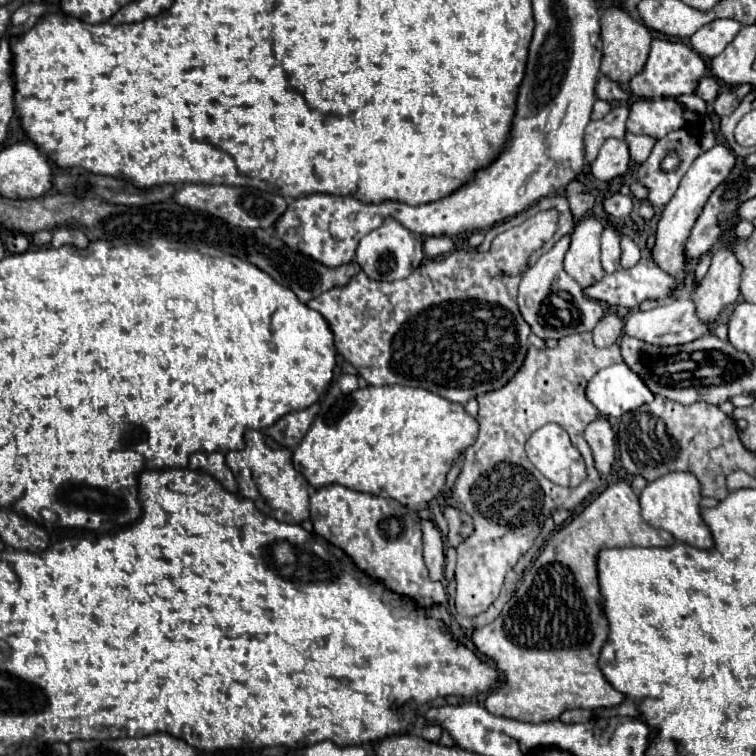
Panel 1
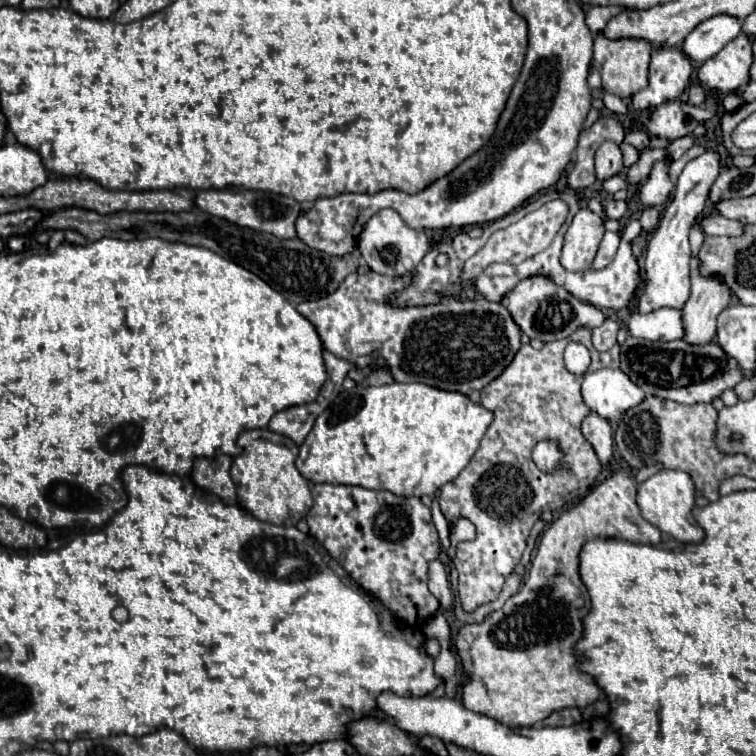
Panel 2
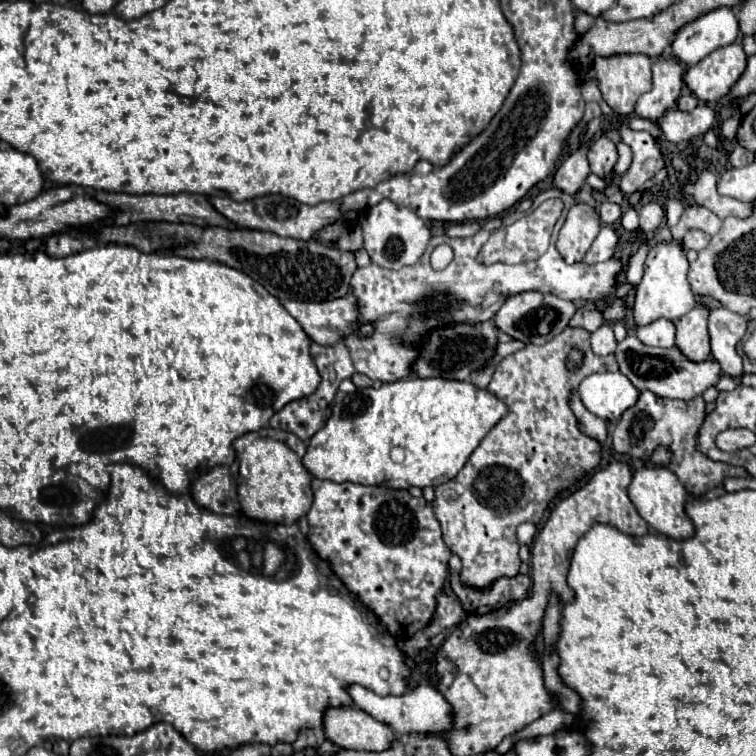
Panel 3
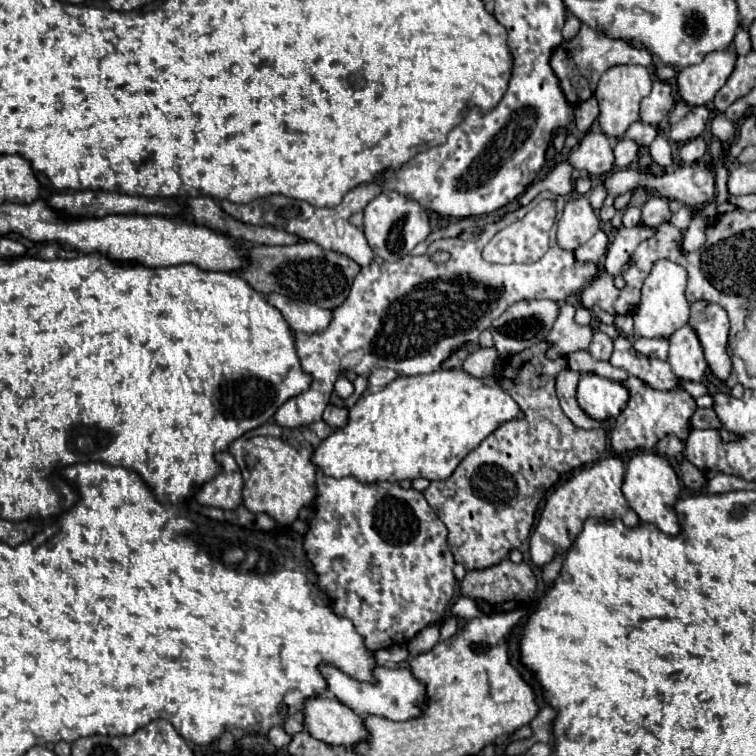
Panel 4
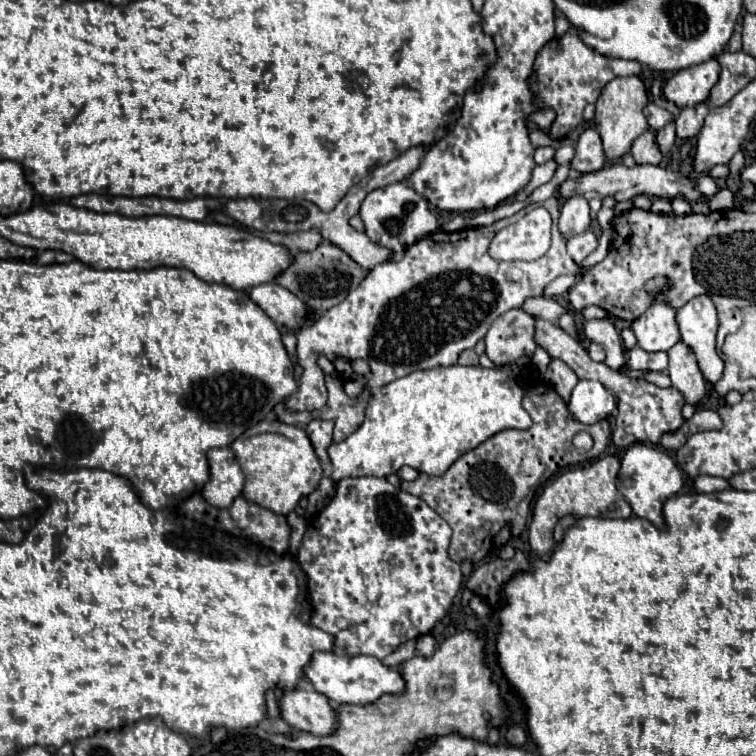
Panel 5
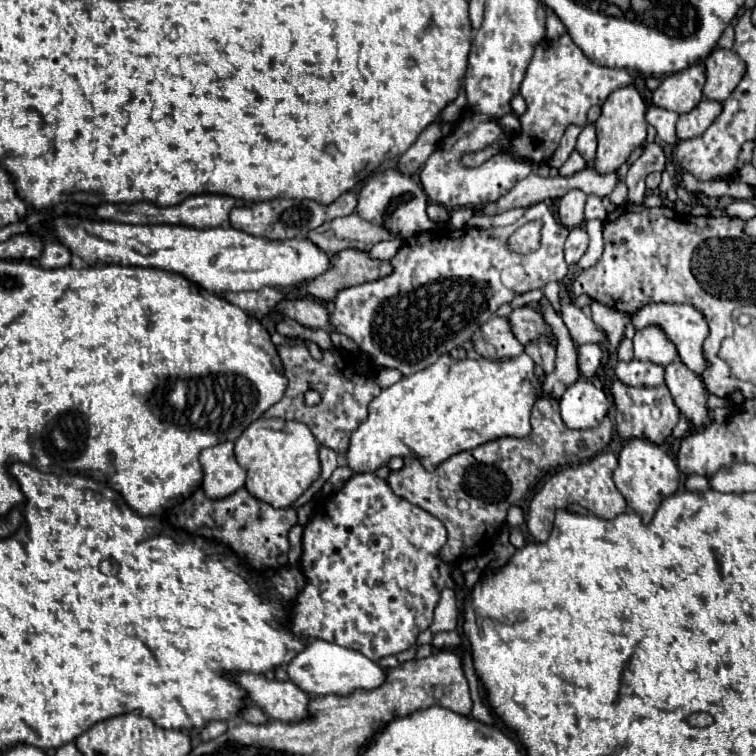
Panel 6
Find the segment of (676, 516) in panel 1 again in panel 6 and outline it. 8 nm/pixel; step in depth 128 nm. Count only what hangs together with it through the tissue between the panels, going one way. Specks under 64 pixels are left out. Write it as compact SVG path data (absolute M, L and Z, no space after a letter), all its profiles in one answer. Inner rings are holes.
M632 438L620 450L618 466L612 472L612 478L614 478L618 492L624 496L628 508L638 512L642 516L642 520L648 524L652 520L656 508L660 506L660 502L678 490L680 472L678 472L674 460L664 450L660 450L656 444L642 440L642 438Z

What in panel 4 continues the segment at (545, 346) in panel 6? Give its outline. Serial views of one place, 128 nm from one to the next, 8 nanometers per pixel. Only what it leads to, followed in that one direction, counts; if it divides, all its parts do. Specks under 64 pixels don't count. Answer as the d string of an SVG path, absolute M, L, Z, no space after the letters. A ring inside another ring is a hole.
M568 368L560 372L560 376L556 376L556 394L560 398L560 406L564 414L572 420L572 424L576 424L578 428L598 428L600 422L588 418L576 402L578 380L580 380L580 372L574 372Z

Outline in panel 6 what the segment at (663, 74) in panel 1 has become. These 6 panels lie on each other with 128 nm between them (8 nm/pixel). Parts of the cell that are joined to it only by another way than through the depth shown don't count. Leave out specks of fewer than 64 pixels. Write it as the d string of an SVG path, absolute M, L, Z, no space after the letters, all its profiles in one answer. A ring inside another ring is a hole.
M650 106L648 112L646 112L646 120L658 130L658 138L670 146L674 146L678 142L678 136L676 136L676 120L678 120L678 114L676 112L670 112L670 110L662 110L662 108L656 108L656 106Z

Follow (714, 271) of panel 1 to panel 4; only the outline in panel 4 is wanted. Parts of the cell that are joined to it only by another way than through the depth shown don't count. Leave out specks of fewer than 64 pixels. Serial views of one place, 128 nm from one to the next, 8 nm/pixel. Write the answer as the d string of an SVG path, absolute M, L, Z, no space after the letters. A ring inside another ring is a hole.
M682 326L670 338L670 358L668 358L672 372L678 380L700 382L706 372L704 350L696 332L690 326Z

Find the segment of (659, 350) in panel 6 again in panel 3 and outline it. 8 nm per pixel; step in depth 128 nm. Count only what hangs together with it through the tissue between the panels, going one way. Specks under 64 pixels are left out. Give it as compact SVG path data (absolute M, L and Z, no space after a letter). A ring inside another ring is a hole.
M672 240L670 244L656 244L648 252L646 264L644 264L644 278L638 286L636 304L634 304L634 320L638 326L652 324L652 320L666 318L666 320L680 320L686 312L690 312L696 306L696 296L690 290L688 284L688 260L686 252L680 246L678 240Z

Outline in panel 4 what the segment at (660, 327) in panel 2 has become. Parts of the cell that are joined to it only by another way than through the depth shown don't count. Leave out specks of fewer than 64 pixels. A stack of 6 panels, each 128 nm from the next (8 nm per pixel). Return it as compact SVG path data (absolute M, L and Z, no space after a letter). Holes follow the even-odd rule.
M636 338L634 348L642 356L668 360L668 340L664 340L664 338Z

